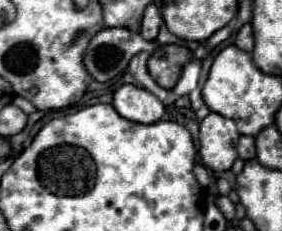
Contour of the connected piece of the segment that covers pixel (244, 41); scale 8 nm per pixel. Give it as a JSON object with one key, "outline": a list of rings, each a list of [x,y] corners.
{"outline":[[[245,24],[245,26],[239,30],[239,34],[237,34],[237,38],[235,38],[235,46],[241,48],[241,50],[245,50],[245,52],[251,52],[251,50],[253,50],[251,24]]]}

